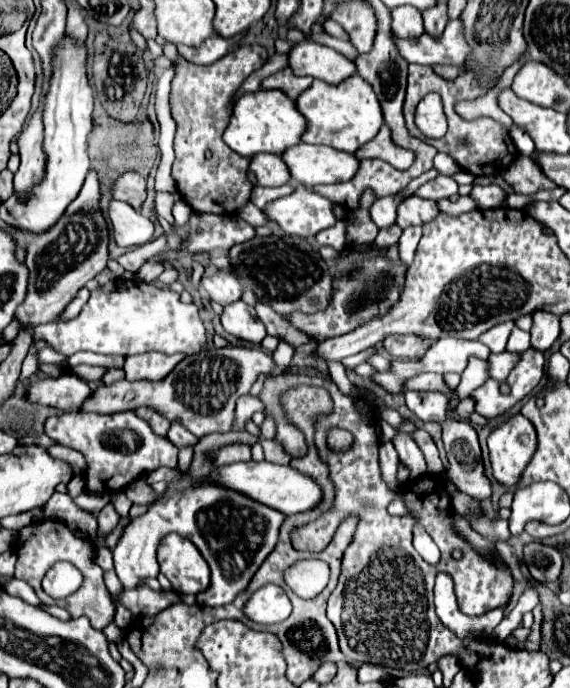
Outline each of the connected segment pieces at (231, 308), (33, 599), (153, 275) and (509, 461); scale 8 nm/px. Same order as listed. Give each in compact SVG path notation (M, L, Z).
M234 301L226 305L220 319L222 319L224 329L238 339L260 343L266 335L264 323L254 315L254 311L244 301Z
M12 579L10 583L6 583L6 585L4 585L4 589L6 589L8 593L12 593L12 595L16 595L16 597L24 599L24 601L26 601L26 603L30 603L30 605L36 605L36 607L42 607L42 605L44 605L44 603L38 599L38 595L34 593L34 589L32 589L26 581Z
M145 262L142 267L135 273L137 281L149 283L159 277L164 271L164 266L160 263Z
M522 413L508 417L490 431L488 449L494 477L508 489L516 487L522 469L536 451L534 425Z

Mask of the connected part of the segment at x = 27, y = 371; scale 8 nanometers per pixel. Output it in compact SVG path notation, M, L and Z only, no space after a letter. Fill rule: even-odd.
M32 347L22 363L22 379L28 379L36 371L36 349Z

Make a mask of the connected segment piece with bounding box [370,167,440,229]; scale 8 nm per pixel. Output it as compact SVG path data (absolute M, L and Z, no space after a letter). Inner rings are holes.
M432 167L428 173L416 177L404 191L396 193L396 195L388 195L388 197L382 197L382 199L376 199L370 208L370 216L378 229L384 229L384 227L390 227L394 225L396 221L396 205L406 199L408 195L412 195L420 185L424 185L426 181L432 181L440 175L440 171L436 167Z

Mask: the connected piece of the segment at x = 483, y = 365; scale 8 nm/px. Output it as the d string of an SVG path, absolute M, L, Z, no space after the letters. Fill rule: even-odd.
M472 359L472 361L468 363L466 371L462 373L462 381L460 381L460 385L456 387L456 394L460 399L470 395L488 379L486 369L488 369L488 363L486 363L486 361Z

